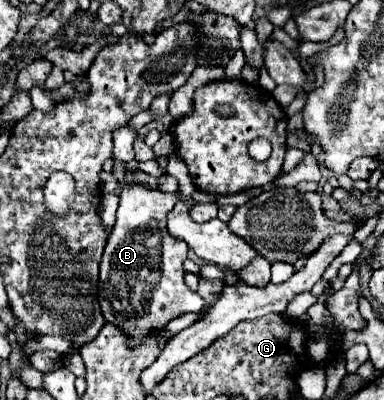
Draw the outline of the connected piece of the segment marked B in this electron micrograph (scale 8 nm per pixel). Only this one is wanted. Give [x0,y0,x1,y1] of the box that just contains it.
[100,184,204,346]

